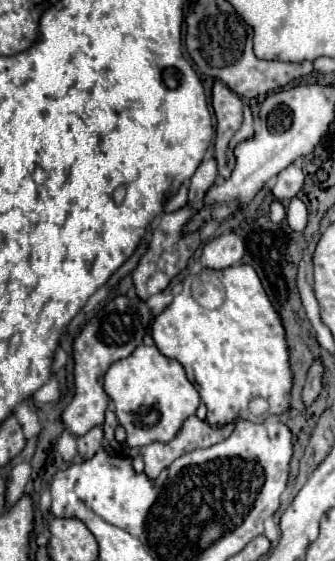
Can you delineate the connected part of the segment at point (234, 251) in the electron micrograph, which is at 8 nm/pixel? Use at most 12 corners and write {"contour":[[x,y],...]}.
{"contour":[[222,233],[202,249],[200,263],[226,269],[244,255],[236,233]]}

